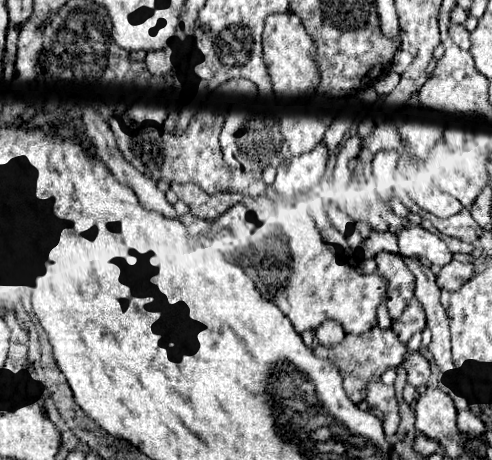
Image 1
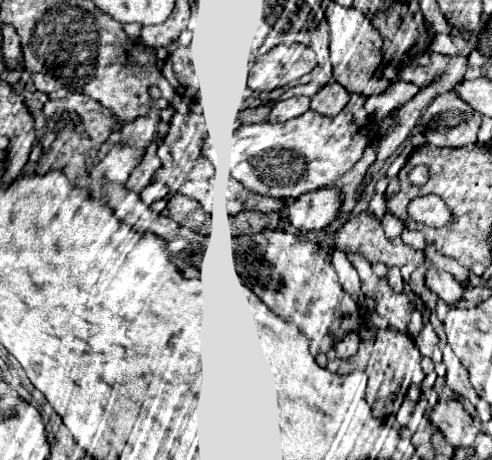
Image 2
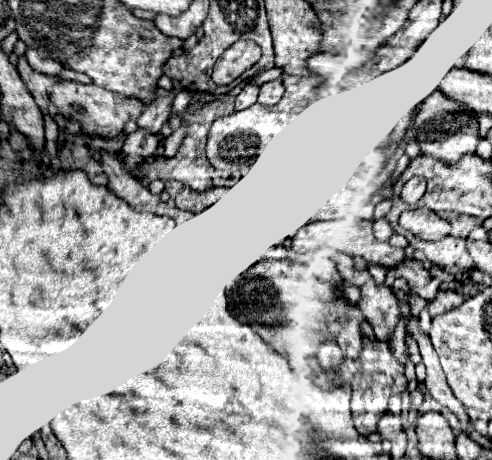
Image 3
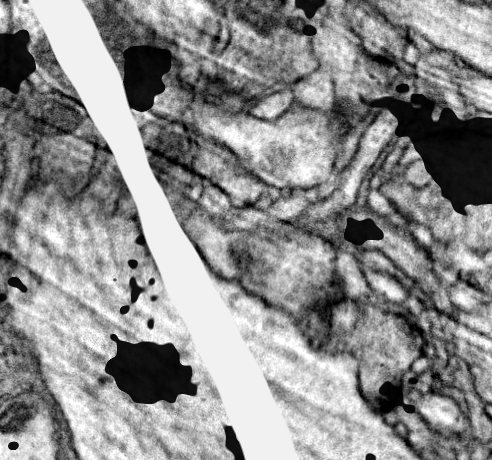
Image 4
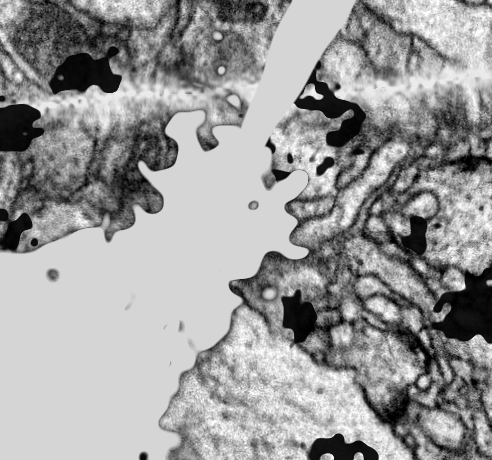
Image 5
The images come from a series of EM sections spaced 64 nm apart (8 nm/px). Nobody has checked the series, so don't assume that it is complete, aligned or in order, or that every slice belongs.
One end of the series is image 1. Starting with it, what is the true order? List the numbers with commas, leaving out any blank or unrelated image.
1, 3, 2, 4, 5

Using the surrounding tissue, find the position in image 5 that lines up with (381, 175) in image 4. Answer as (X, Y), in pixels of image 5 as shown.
(384, 201)

